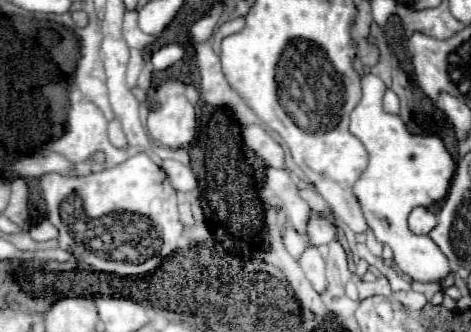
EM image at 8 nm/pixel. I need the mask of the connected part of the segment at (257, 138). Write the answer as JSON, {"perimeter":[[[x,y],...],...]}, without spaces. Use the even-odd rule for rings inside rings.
{"perimeter":[[[246,126],[242,130],[244,142],[248,148],[252,148],[270,168],[282,168],[284,166],[284,148],[260,126]]]}

